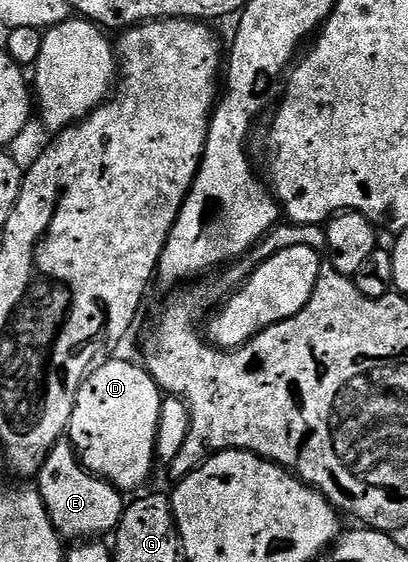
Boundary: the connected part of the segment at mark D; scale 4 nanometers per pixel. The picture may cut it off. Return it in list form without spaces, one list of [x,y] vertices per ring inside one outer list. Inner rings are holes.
[[[113,359],[98,363],[81,383],[67,439],[86,470],[129,494],[153,472],[163,393],[148,368]]]

